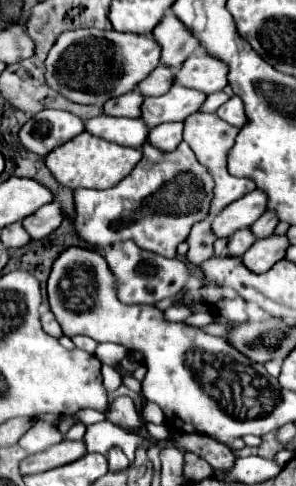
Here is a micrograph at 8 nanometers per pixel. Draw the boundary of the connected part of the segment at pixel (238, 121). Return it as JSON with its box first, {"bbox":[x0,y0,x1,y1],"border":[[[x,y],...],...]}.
{"bbox":[216,97,246,129],"border":[[[232,97],[232,99],[228,99],[228,101],[216,111],[216,115],[218,115],[220,119],[224,119],[226,123],[238,127],[238,129],[242,129],[244,123],[246,123],[244,105],[242,105],[242,99],[240,99],[240,97]]]}

